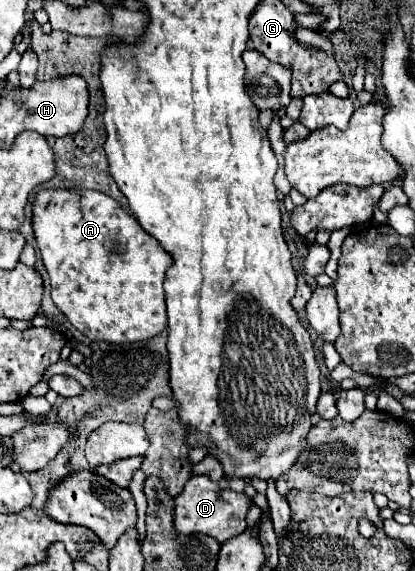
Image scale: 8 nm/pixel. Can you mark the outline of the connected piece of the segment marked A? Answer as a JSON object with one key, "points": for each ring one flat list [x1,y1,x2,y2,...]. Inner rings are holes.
{"points":[[87,188,41,190,33,200,33,232,51,280,51,298,55,306,89,340,111,344,137,342,153,338,167,326,163,280,167,266,171,266,171,258,111,196]]}

